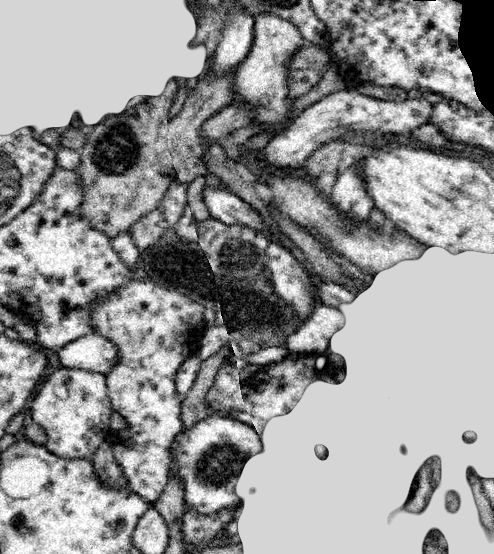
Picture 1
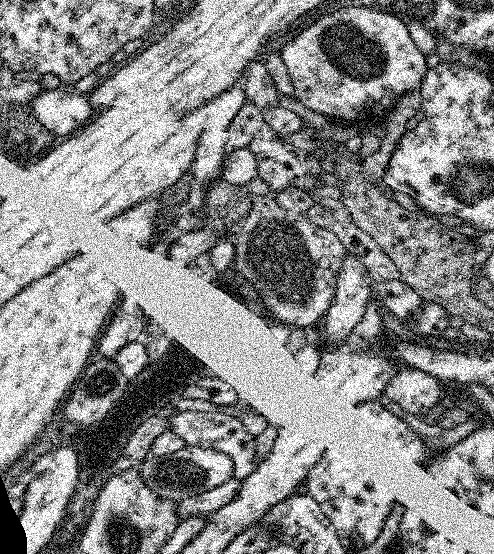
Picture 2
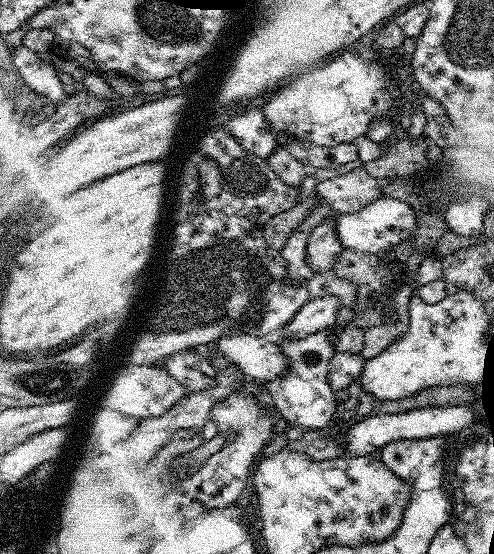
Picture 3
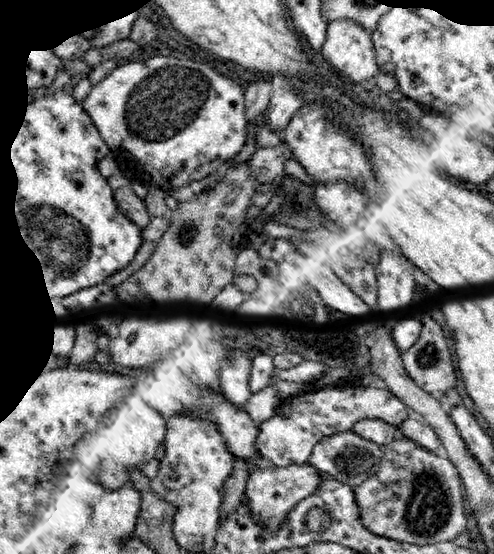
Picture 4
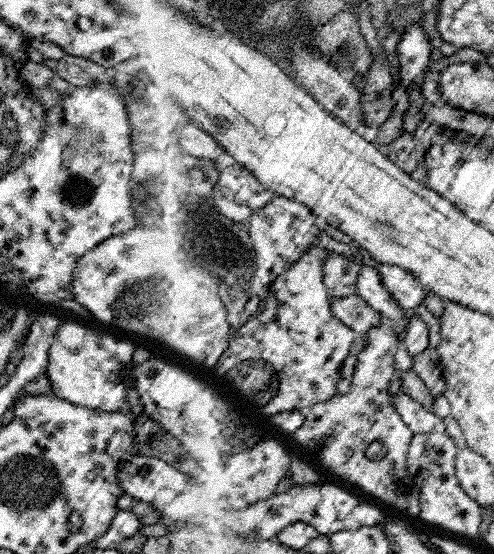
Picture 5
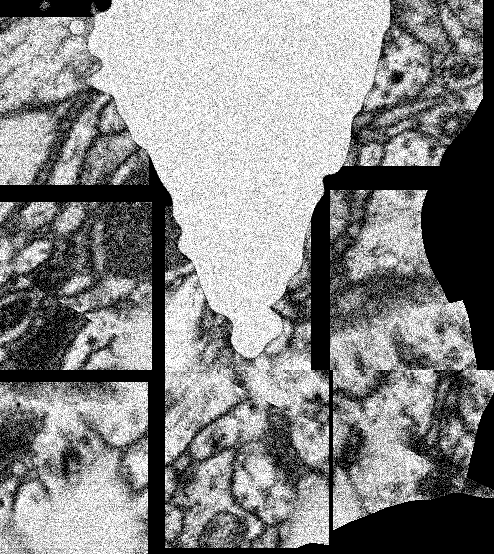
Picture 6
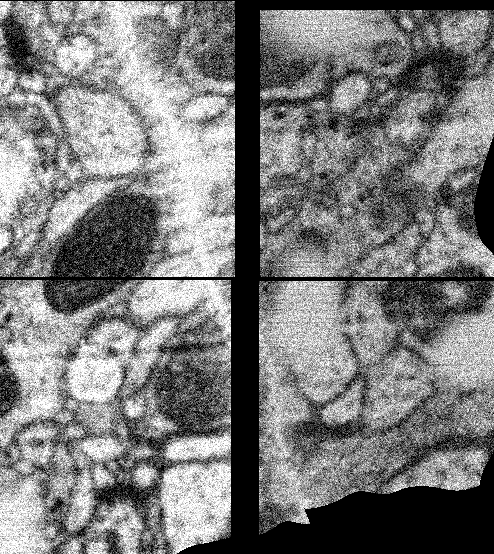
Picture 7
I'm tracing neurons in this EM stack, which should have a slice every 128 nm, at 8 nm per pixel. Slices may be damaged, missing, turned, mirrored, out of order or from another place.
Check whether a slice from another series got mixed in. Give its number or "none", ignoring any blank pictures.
7

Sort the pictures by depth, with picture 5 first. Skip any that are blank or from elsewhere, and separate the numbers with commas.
5, 1, 4, 2, 6, 3

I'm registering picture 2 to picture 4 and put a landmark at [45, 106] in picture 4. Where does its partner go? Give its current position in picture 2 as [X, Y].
[471, 52]

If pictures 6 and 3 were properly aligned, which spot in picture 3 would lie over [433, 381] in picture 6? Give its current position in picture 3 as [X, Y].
[428, 524]

